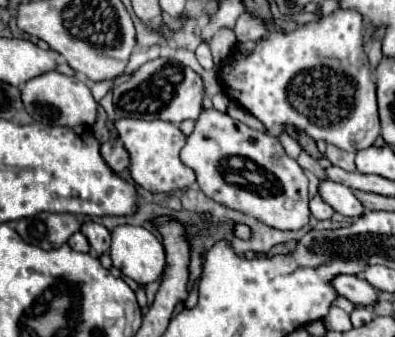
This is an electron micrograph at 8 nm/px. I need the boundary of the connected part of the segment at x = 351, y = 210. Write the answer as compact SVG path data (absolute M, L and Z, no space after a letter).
M322 181L320 183L320 195L322 199L340 215L344 217L360 217L364 213L362 203L354 197L352 189L334 181Z

